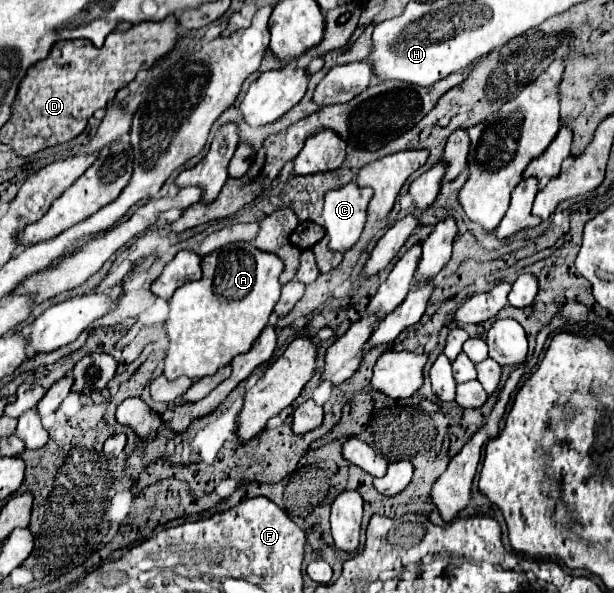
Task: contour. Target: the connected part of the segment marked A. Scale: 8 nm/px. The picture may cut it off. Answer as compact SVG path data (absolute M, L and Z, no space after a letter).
M230 244L228 248L220 248L204 256L202 278L198 282L182 284L170 300L170 314L166 320L166 332L170 340L168 354L164 360L166 380L176 380L180 376L198 380L210 376L218 372L218 368L230 364L234 356L248 352L254 340L266 328L268 318L280 298L278 276L282 270L282 260L278 256L258 250L254 244Z

